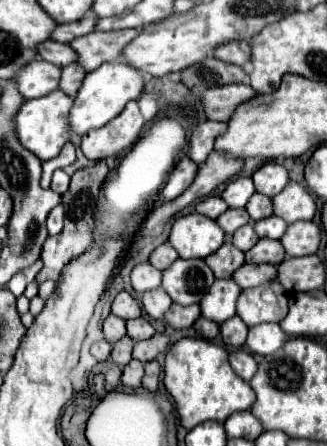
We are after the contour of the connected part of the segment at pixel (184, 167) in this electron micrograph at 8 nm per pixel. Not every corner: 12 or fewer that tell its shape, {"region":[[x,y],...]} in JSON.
{"region":[[182,157],[170,173],[164,199],[180,197],[192,185],[198,163]]}

